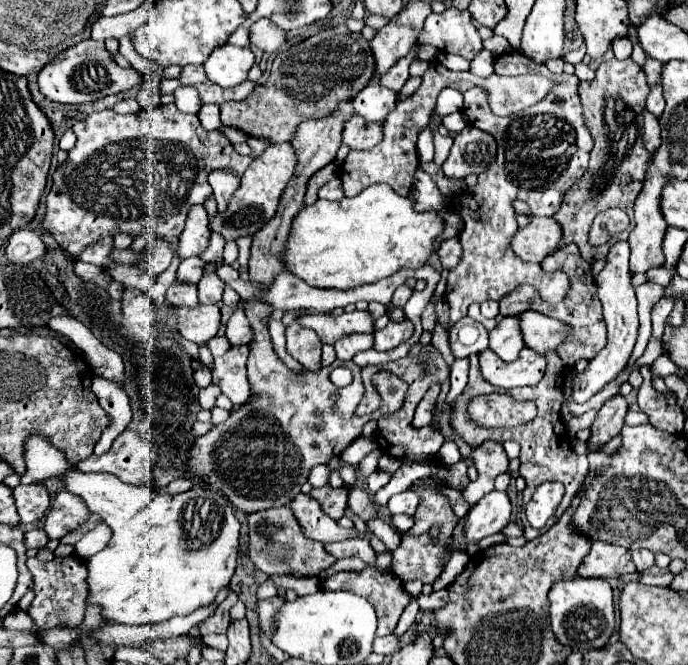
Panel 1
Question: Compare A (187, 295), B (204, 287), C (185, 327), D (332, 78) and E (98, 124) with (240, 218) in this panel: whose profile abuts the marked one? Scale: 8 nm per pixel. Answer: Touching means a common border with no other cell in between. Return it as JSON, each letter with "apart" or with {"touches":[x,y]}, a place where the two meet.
{"A":"apart","B":"apart","C":"apart","D":{"touches":[281,142]},"E":{"touches":[248,166]}}

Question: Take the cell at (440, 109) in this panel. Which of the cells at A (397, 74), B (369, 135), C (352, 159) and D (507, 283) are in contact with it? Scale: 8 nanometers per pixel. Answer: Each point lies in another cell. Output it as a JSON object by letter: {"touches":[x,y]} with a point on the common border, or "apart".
{"A":"apart","B":"apart","C":{"touches":[438,95]},"D":{"touches":[463,102]}}

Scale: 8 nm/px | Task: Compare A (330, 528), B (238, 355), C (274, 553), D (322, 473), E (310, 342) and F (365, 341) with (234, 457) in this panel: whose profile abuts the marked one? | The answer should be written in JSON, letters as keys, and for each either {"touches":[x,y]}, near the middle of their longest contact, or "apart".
{"A":{"touches":[293,498]},"B":{"touches":[247,379]},"C":{"touches":[267,508]},"D":{"touches":[313,468]},"E":{"touches":[311,370]},"F":{"touches":[343,361]}}

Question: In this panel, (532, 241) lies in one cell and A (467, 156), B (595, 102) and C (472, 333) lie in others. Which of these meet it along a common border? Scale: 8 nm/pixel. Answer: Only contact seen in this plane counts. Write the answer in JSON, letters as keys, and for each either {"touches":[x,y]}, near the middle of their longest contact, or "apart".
{"A":"apart","B":{"touches":[560,226]},"C":"apart"}

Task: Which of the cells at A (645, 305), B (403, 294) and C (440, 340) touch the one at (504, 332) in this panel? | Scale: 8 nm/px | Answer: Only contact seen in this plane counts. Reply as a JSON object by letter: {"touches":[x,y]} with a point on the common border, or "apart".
{"A":"apart","B":"apart","C":"apart"}

